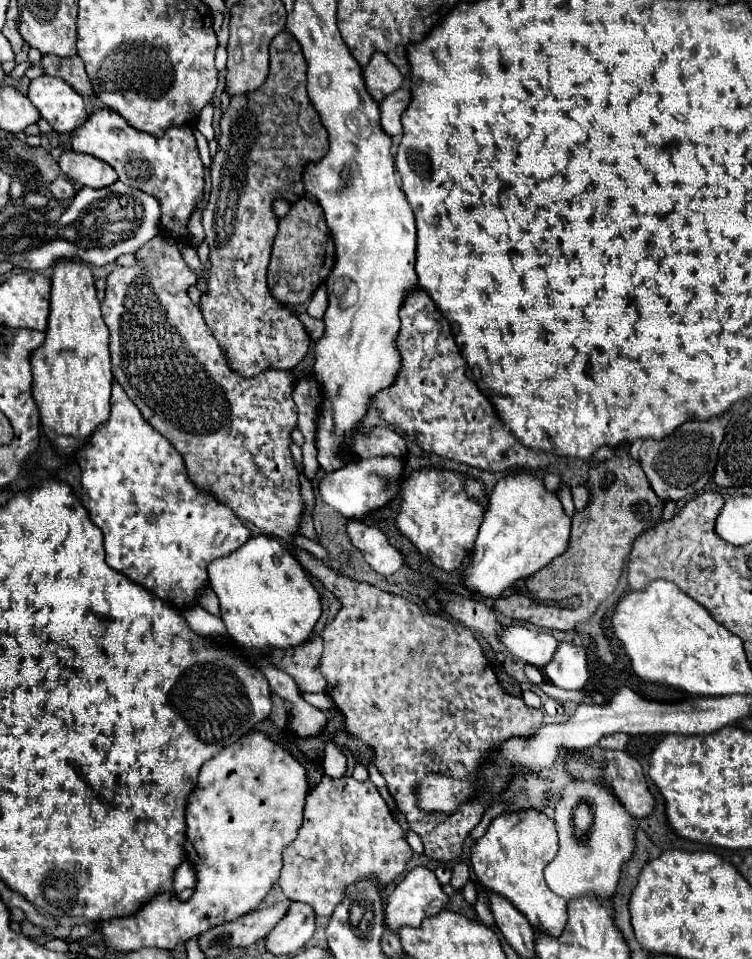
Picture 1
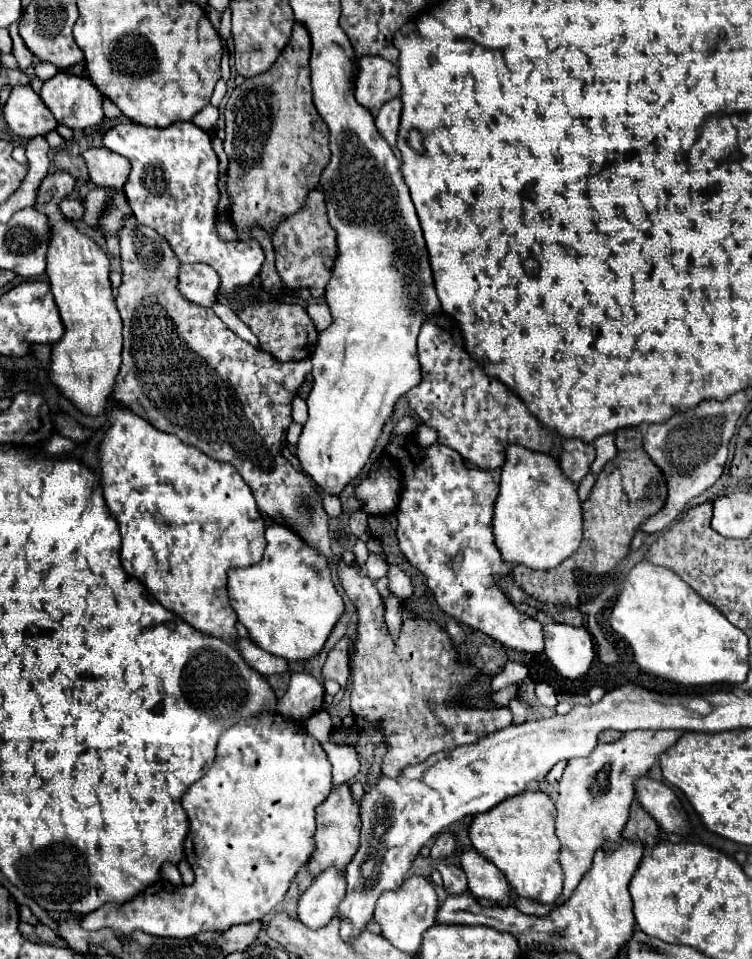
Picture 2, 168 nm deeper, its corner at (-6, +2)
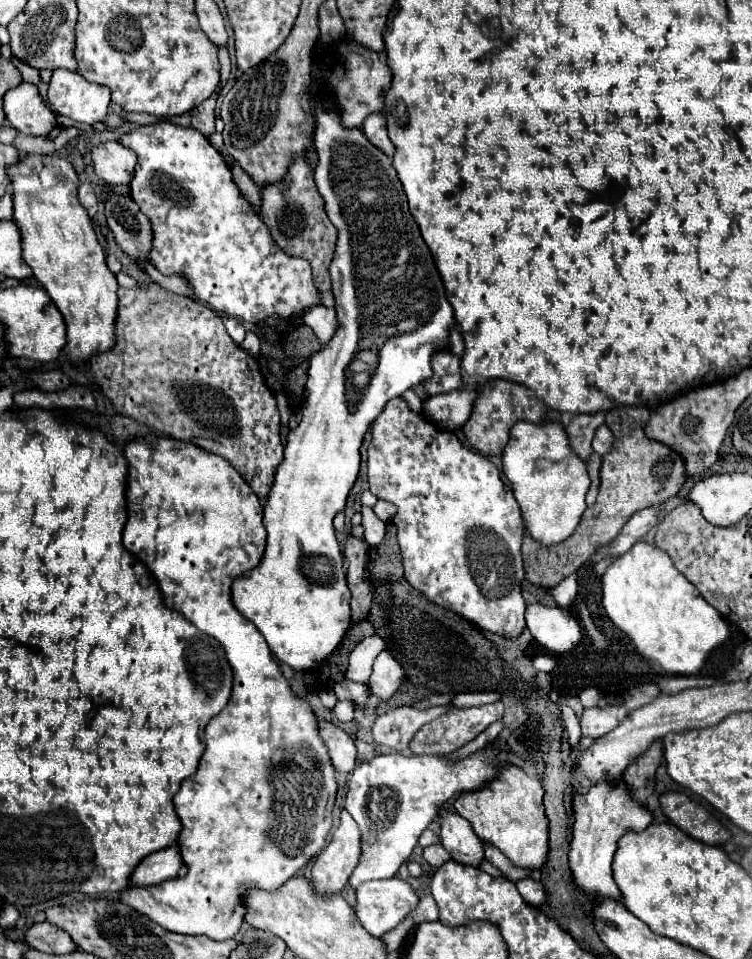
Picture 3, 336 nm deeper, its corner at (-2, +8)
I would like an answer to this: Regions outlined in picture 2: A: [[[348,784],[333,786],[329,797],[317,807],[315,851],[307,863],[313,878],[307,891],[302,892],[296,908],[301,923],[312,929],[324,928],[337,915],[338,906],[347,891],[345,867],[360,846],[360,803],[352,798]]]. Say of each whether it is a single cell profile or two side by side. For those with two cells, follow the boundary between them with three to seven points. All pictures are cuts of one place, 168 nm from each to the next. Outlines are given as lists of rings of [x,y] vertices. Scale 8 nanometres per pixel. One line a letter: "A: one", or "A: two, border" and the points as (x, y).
A: two, border (344, 874), (335, 866), (327, 866), (312, 877)

